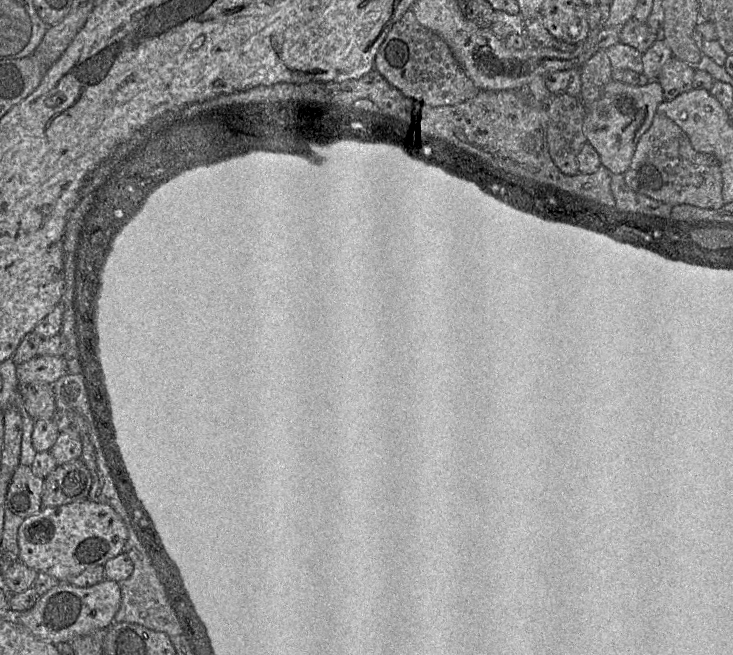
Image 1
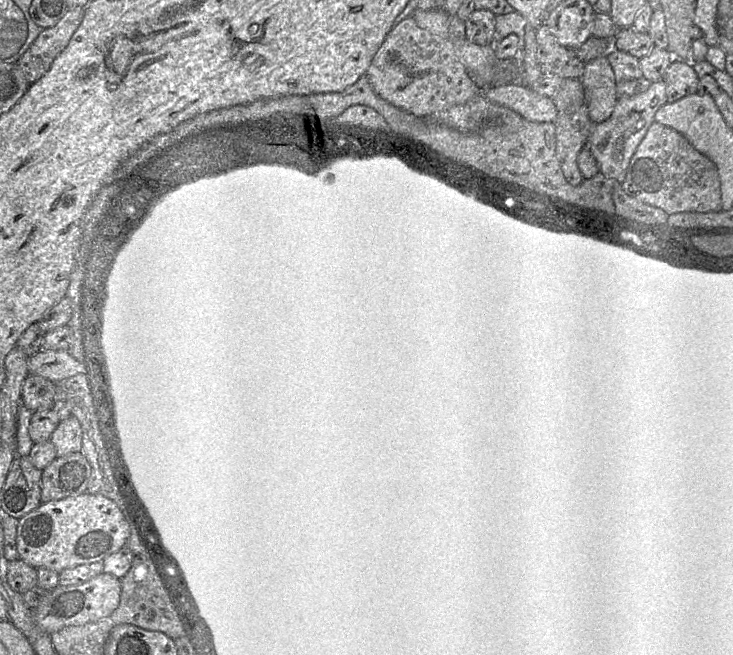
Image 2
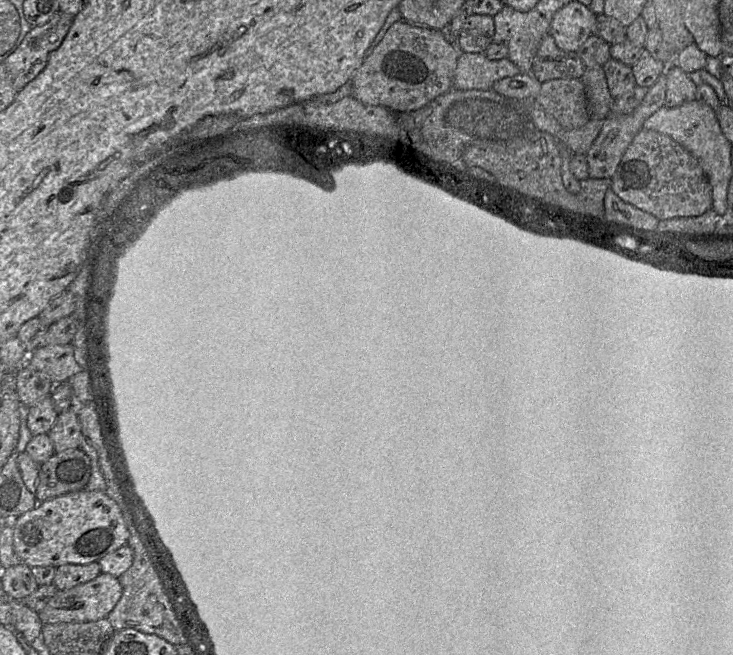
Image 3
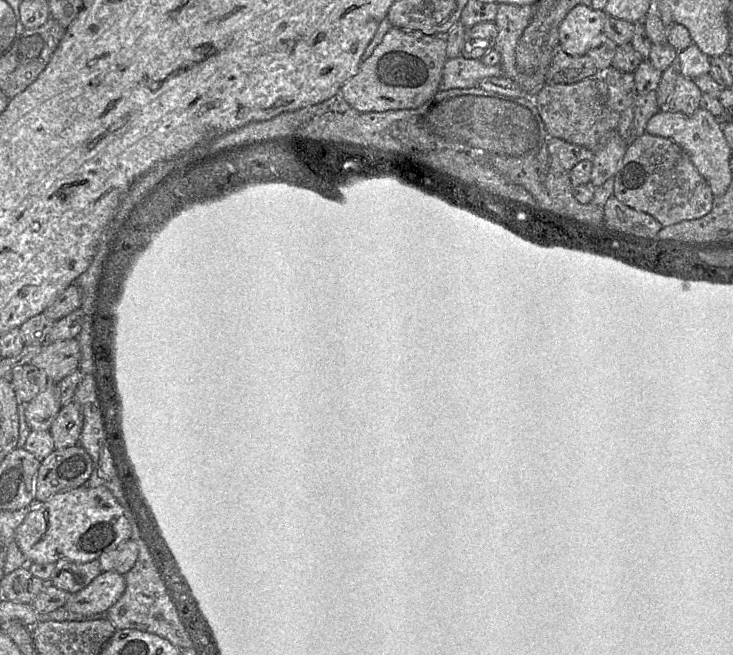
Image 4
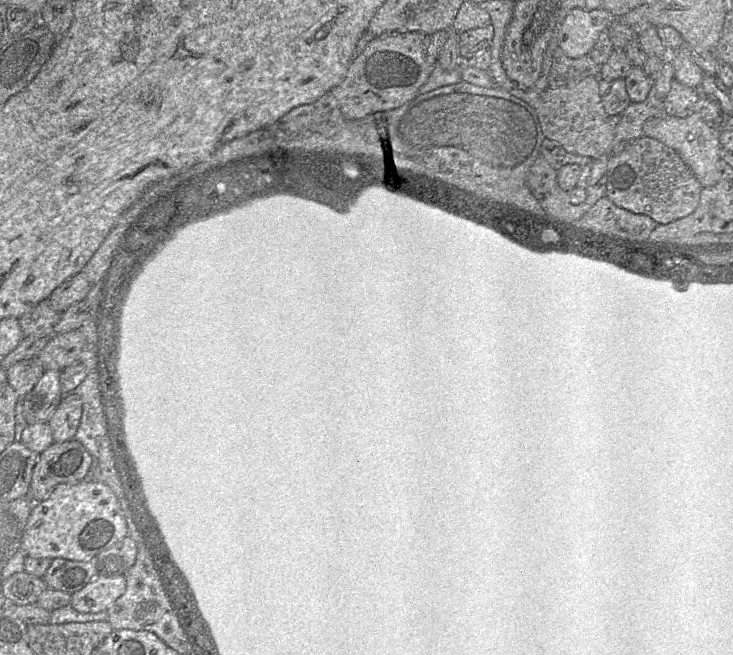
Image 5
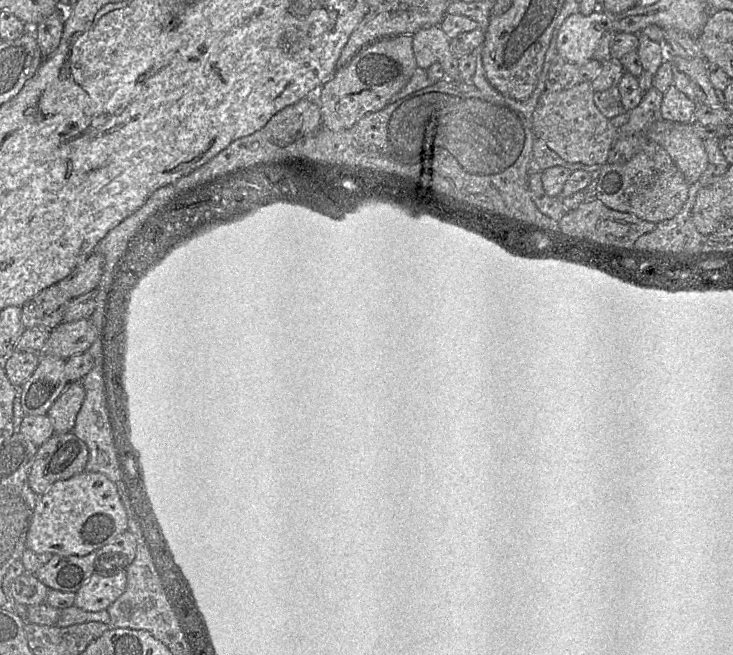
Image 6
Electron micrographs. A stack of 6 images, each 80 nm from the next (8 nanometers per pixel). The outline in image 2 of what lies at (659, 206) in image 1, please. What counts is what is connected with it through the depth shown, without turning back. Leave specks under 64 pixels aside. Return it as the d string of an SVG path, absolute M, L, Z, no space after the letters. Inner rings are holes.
M619 181L614 185L613 201L616 213L641 222L666 222L669 215L661 208L644 203L627 194Z

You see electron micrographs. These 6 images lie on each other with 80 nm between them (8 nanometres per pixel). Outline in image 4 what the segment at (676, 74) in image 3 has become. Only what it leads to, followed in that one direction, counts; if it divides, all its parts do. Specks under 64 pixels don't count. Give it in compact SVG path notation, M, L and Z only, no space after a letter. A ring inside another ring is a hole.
M678 73L673 90L665 103L664 109L692 114L699 108L701 95L702 92L692 79Z

